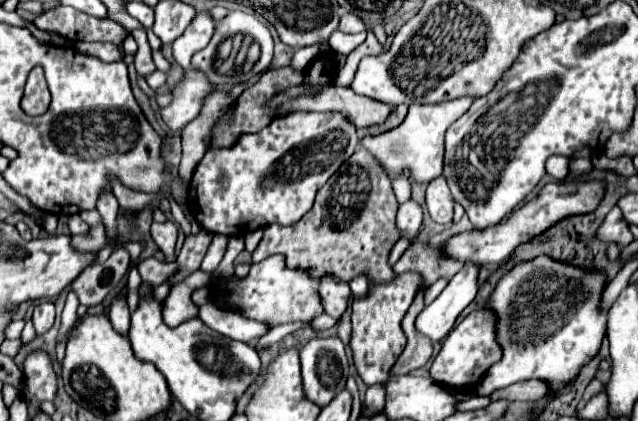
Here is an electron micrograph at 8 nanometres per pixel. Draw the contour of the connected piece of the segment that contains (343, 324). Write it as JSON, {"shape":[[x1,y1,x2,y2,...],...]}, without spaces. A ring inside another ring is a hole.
{"shape":[[351,294,349,297,349,300,348,300,347,309,339,320,340,325,338,327,338,336,345,345,349,344,350,335,352,332,350,318,351,318,351,313,352,313,352,302,353,302,353,300,354,300,354,298,353,298,353,295]]}

